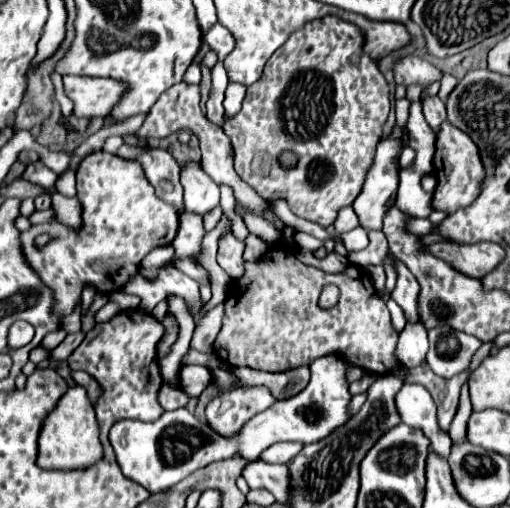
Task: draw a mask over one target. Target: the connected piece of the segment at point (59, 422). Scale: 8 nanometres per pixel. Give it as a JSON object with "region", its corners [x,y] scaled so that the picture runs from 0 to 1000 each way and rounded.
{"region":[[[141,758],[118,781],[102,813],[94,813],[90,829],[82,829],[82,848],[75,856],[75,915],[86,923],[169,923],[196,900],[200,876],[192,864],[184,797],[161,762]]]}

